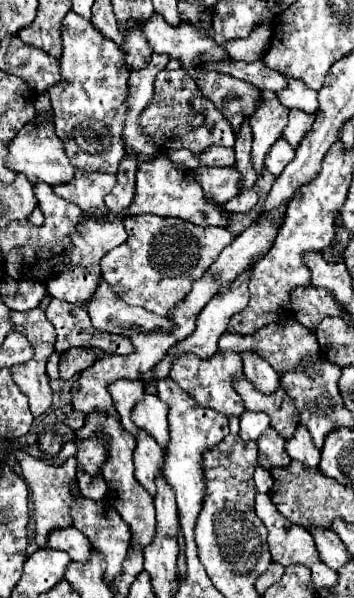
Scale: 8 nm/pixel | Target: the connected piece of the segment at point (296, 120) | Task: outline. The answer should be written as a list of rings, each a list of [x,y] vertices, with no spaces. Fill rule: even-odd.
[[[300,109],[290,111],[290,121],[288,121],[282,137],[292,145],[292,149],[296,149],[300,145],[300,141],[306,137],[308,129],[312,127],[312,121],[314,121],[314,115],[308,115]]]

